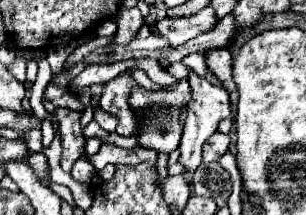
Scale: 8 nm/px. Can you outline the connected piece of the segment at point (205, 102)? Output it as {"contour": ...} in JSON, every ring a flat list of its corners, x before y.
{"contour":[[193,70,189,72,189,84,191,84,191,90,193,90,193,98,189,100,189,106,187,106,187,122,185,122,185,128,183,128,183,138,181,138,181,144,179,144,179,150,181,150,181,158,179,162,183,166,187,166,189,172,195,172,195,168,201,164,201,146,203,142,217,132,217,124,221,118,231,118,231,106,229,106,229,94,217,86,217,84,211,84,207,78,195,74]]}

